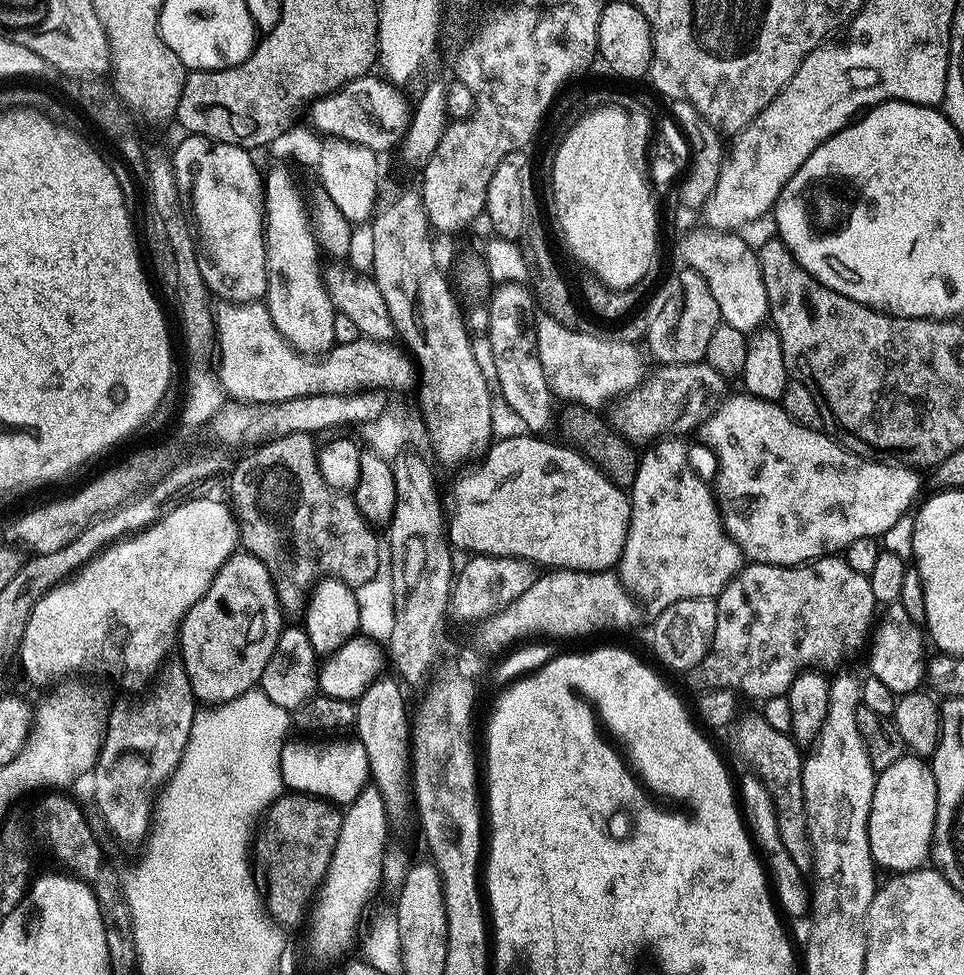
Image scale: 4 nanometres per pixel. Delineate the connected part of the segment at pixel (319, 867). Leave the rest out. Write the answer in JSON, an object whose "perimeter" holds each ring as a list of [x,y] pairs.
{"perimeter":[[[281,794],[269,806],[254,842],[254,856],[264,863],[266,903],[280,925],[289,926],[305,919],[330,866],[343,821],[341,809],[319,796]]]}

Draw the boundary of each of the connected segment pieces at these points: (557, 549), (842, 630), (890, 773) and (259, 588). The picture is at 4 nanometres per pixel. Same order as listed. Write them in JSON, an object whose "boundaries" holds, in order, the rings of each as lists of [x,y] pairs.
{"boundaries":[[[[525,434],[526,436],[508,436],[505,440],[497,439],[489,447],[479,461],[480,472],[476,472],[460,488],[456,496],[456,513],[450,516],[450,540],[457,549],[469,548],[469,553],[483,554],[485,556],[518,556],[523,560],[530,560],[538,566],[547,566],[552,570],[562,568],[573,568],[575,572],[606,572],[615,569],[620,563],[620,555],[624,553],[626,540],[628,538],[628,526],[632,518],[632,501],[629,493],[619,488],[613,480],[606,478],[595,468],[580,452],[563,443],[551,444],[548,440],[536,434]]],[[[833,554],[822,556],[819,560],[809,560],[807,564],[757,564],[748,562],[741,567],[740,571],[724,585],[718,597],[718,607],[716,609],[716,629],[712,644],[708,647],[708,653],[704,656],[704,661],[700,663],[698,675],[705,680],[709,689],[730,688],[741,697],[753,696],[757,702],[763,702],[783,696],[787,693],[788,687],[794,682],[794,678],[801,672],[809,670],[828,670],[824,668],[836,668],[847,656],[852,656],[864,644],[864,639],[869,639],[874,628],[872,615],[878,612],[878,605],[874,598],[874,590],[870,590],[870,582],[866,576],[858,574],[858,570],[853,570],[846,563],[843,555]]],[[[901,754],[876,778],[868,819],[868,841],[873,861],[881,869],[889,868],[892,874],[925,867],[932,851],[935,821],[936,783],[931,763],[915,754]]],[[[237,551],[237,556],[229,555],[223,566],[218,570],[218,574],[210,582],[210,586],[206,590],[206,594],[198,602],[194,602],[194,606],[188,610],[179,622],[178,627],[178,644],[180,640],[180,652],[183,657],[182,663],[190,678],[192,692],[196,695],[197,701],[200,702],[223,702],[233,700],[241,696],[244,692],[253,691],[259,685],[262,670],[266,670],[266,662],[270,662],[270,654],[274,654],[274,646],[278,642],[282,631],[282,623],[280,624],[280,616],[282,617],[282,609],[280,602],[276,598],[276,588],[272,585],[270,574],[266,570],[266,566],[262,562],[258,562],[258,558],[254,558],[246,551]]]]}

